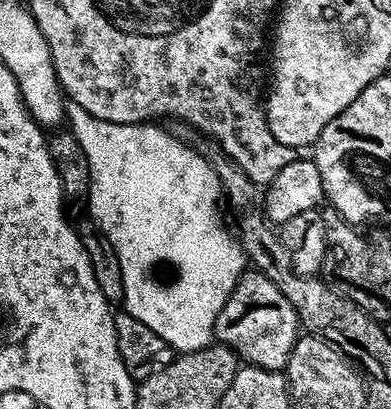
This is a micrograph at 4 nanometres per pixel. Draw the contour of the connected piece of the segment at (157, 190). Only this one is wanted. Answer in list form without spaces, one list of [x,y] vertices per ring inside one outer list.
[[[74,103],[67,105],[66,124],[78,138],[78,142],[82,142],[82,150],[86,150],[86,162],[90,162],[90,186],[88,187],[86,203],[88,203],[89,210],[92,211],[89,212],[91,219],[96,221],[96,224],[102,230],[102,234],[106,234],[106,238],[110,238],[110,246],[114,246],[114,250],[118,254],[118,266],[122,266],[123,311],[130,313],[134,318],[138,318],[138,322],[146,322],[146,326],[150,326],[150,330],[154,330],[154,334],[158,334],[158,338],[165,340],[177,353],[202,350],[212,344],[216,330],[216,319],[222,310],[222,306],[226,306],[234,286],[246,271],[246,257],[237,237],[233,233],[231,236],[224,229],[223,222],[220,221],[220,208],[216,203],[221,203],[222,189],[220,179],[216,177],[216,172],[213,170],[208,157],[201,156],[195,147],[187,148],[183,139],[173,136],[171,131],[164,129],[163,132],[162,129],[156,128],[160,126],[155,123],[115,124],[114,122],[106,122],[94,118],[94,114],[86,114],[86,110],[82,110],[82,106]]]

